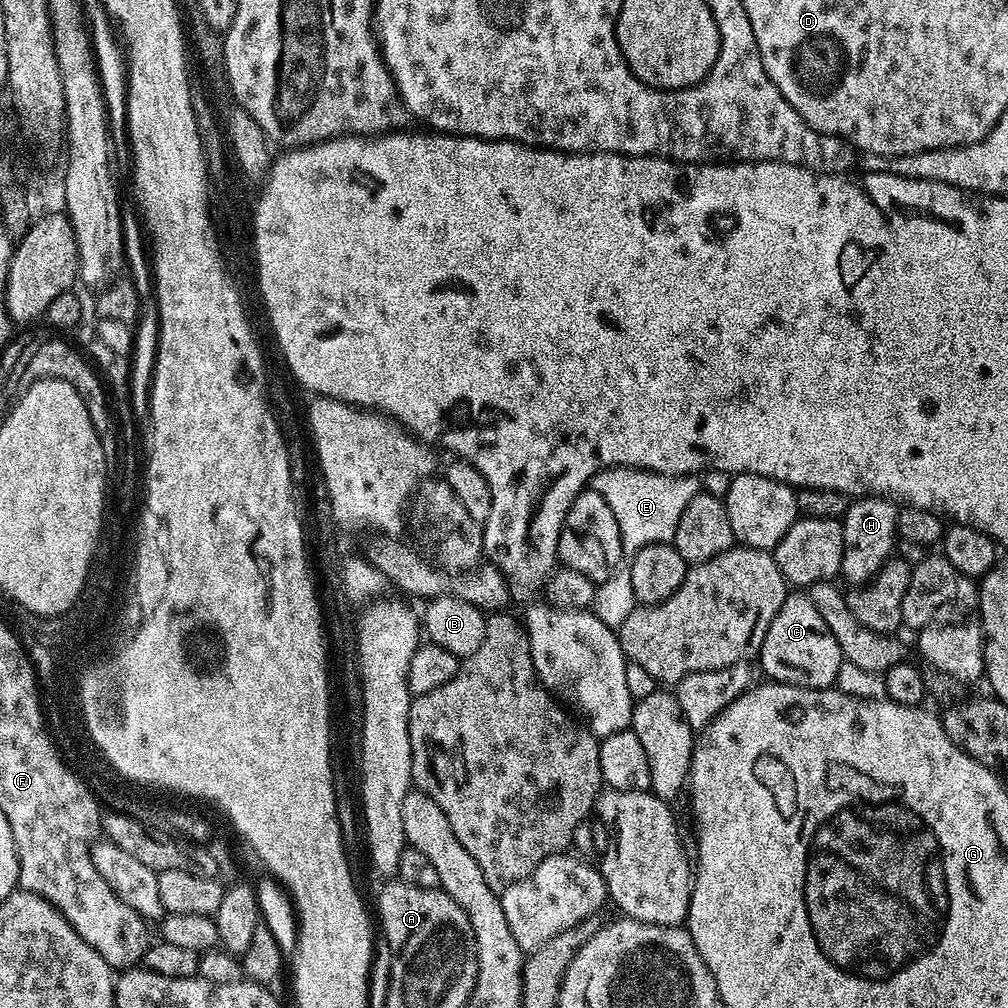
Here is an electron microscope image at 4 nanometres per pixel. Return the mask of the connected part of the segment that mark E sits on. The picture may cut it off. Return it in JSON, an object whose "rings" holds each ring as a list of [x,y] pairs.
{"rings":[[[604,468],[594,474],[590,488],[606,498],[614,514],[614,522],[618,522],[621,553],[630,558],[635,552],[642,550],[642,546],[672,541],[678,518],[682,518],[682,510],[690,506],[690,498],[702,491],[702,480],[696,474],[667,476],[647,472],[645,468]]]}

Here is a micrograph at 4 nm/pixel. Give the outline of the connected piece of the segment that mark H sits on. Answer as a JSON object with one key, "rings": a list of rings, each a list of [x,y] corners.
{"rings":[[[862,496],[853,499],[842,517],[844,526],[844,557],[840,576],[848,579],[852,586],[863,586],[874,579],[878,570],[893,555],[897,547],[898,508],[891,500],[882,496]]]}

